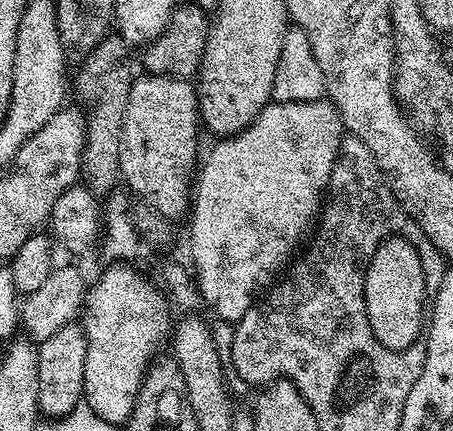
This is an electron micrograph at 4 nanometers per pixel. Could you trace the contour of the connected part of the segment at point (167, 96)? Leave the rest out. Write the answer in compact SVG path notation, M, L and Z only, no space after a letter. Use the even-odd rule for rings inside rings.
M141 74L130 89L130 101L126 101L126 117L122 117L122 141L120 142L120 173L127 190L141 203L148 204L153 211L157 211L169 221L177 221L189 214L190 204L194 199L194 176L198 171L198 159L196 163L196 127L200 123L200 100L198 91L189 80L175 79L174 77L162 77L161 75Z

